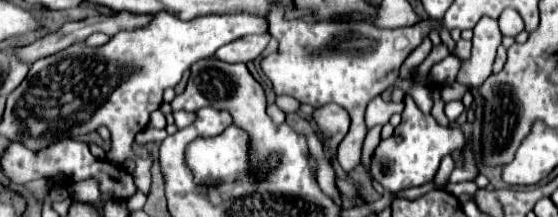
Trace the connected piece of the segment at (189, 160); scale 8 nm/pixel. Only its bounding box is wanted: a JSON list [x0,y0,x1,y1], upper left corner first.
[185,127,249,185]

